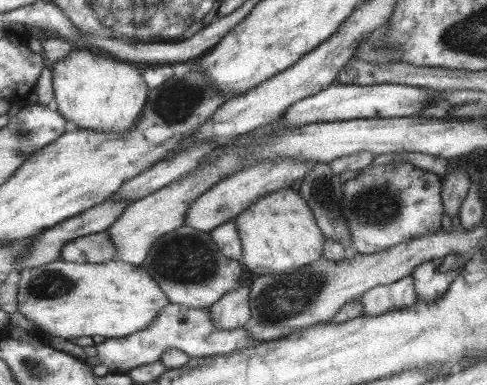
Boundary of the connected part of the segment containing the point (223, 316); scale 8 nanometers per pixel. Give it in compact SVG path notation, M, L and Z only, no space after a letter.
M242 282L239 287L226 291L222 297L219 297L218 302L208 307L211 312L213 323L220 330L233 330L245 328L249 326L251 321L250 316L250 285Z

